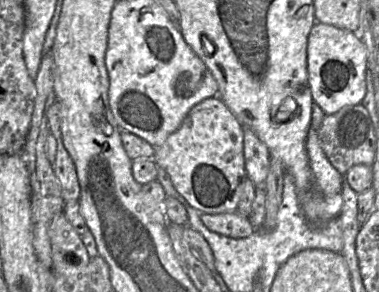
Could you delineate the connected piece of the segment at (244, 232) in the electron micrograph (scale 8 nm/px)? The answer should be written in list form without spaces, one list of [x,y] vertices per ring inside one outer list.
[[[238,211],[221,214],[201,214],[201,222],[212,232],[234,238],[247,238],[255,231],[249,217]]]

